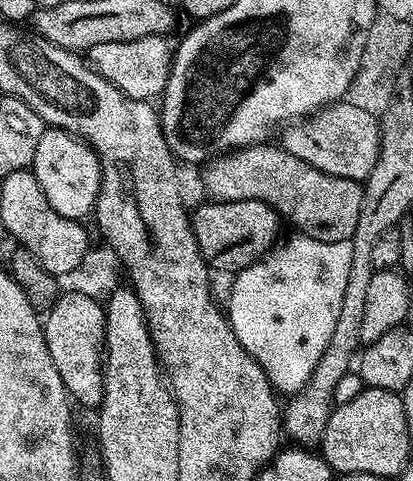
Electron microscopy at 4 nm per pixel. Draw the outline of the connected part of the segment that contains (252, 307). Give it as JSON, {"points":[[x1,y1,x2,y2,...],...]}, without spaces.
{"points":[[291,235,287,242,276,244,240,273,234,274,231,294,225,301,225,312,231,329,237,335,241,347,267,373,271,388,280,394,294,395,306,388,315,368,329,347,333,327,341,315,341,299,345,299,345,287,349,283,349,267,353,263,353,247,350,241,318,241,312,237]]}

